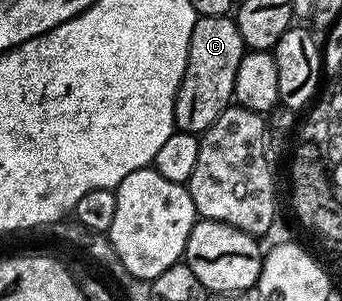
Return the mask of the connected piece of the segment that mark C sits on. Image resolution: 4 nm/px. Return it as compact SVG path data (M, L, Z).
M197 16L194 31L190 31L186 71L174 99L174 119L179 132L205 133L214 119L233 104L234 75L238 75L238 63L242 63L245 52L244 40L231 16Z

